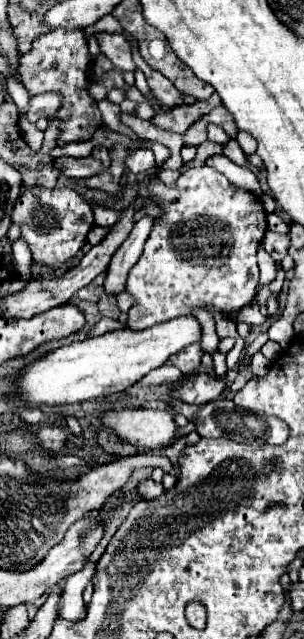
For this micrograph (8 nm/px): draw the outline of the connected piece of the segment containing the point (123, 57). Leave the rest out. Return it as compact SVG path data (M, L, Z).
M98 34L98 44L104 56L108 56L108 60L118 66L120 70L136 70L136 64L132 60L132 50L128 40L122 34Z

